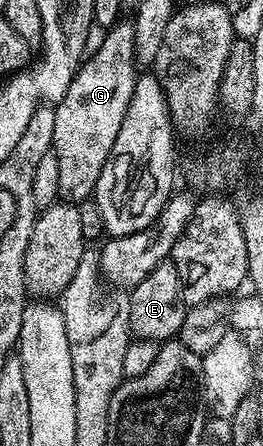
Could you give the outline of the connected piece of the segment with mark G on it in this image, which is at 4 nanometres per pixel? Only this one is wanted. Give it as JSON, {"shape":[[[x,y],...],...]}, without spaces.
{"shape":[[[118,22],[102,36],[105,37],[102,38],[101,45],[94,52],[92,49],[91,55],[78,68],[71,86],[67,86],[67,94],[63,94],[61,101],[53,108],[55,114],[53,151],[59,158],[61,196],[69,202],[90,199],[101,176],[106,175],[105,163],[109,161],[111,146],[115,146],[115,138],[119,138],[119,126],[123,126],[123,114],[127,114],[127,106],[131,106],[131,94],[135,94],[135,82],[139,75],[135,29],[132,23]]]}

